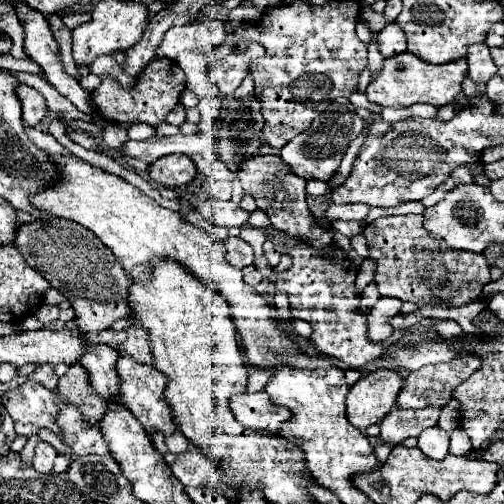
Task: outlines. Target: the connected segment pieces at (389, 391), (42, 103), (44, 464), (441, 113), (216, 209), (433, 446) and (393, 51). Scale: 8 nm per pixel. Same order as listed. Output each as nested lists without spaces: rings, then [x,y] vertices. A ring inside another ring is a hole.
[[[384,370],[384,378],[376,378],[374,374],[358,380],[348,396],[346,396],[346,416],[348,416],[348,422],[360,430],[366,430],[368,426],[372,424],[378,424],[382,422],[382,418],[396,406],[396,398],[398,398],[398,392],[402,388],[402,378],[398,372],[394,370]]]
[[[22,84],[18,88],[18,96],[22,100],[22,116],[24,116],[22,120],[24,120],[24,124],[28,124],[28,126],[40,124],[42,118],[46,116],[46,110],[48,110],[44,96],[38,90],[34,90],[26,84]]]
[[[40,442],[36,446],[36,456],[34,456],[34,462],[32,462],[32,468],[40,474],[50,474],[52,472],[52,464],[54,464],[54,458],[56,458],[56,450],[52,444],[48,442]]]
[[[461,92],[460,96],[458,96],[458,98],[454,102],[452,102],[452,104],[447,104],[446,106],[439,108],[437,118],[442,121],[451,120],[454,116],[456,104],[464,97],[465,97],[464,92]]]
[[[208,198],[208,200],[202,200],[196,204],[196,208],[202,212],[204,218],[208,218],[212,224],[216,226],[226,226],[226,228],[240,228],[248,222],[248,212],[244,212],[238,204],[234,202],[220,202],[220,200],[214,200],[214,198]]]
[[[438,425],[426,429],[418,436],[418,448],[436,460],[442,460],[449,453],[450,436]]]
[[[390,22],[380,34],[378,34],[378,50],[384,58],[396,56],[406,52],[406,36],[402,28],[398,28],[396,22]]]

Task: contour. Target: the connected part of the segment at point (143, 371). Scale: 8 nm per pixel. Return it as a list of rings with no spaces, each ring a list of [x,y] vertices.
[[[120,356],[116,362],[116,372],[120,378],[120,390],[118,390],[118,404],[128,408],[136,420],[144,426],[146,434],[150,436],[152,432],[160,432],[164,436],[174,434],[178,428],[172,422],[172,414],[170,414],[170,406],[164,400],[164,386],[166,386],[166,376],[162,372],[158,372],[154,366],[146,366],[146,364],[134,364],[134,360],[130,360],[130,356]]]

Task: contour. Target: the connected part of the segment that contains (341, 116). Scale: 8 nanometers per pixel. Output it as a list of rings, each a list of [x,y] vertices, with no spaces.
[[[330,104],[326,112],[322,112],[320,118],[312,122],[308,130],[292,138],[282,150],[282,160],[292,168],[294,174],[298,174],[304,180],[322,180],[330,182],[340,168],[342,156],[348,148],[348,144],[354,138],[354,122],[362,122],[362,118],[356,114],[356,108],[352,104]]]

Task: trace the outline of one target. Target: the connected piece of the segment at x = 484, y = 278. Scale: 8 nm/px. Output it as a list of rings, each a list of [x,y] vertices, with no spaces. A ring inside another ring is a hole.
[[[406,214],[406,216],[384,216],[374,222],[370,222],[364,228],[364,236],[368,240],[368,250],[370,258],[376,260],[376,284],[380,288],[382,296],[396,296],[400,300],[410,300],[410,302],[448,302],[448,306],[466,306],[482,294],[482,288],[490,282],[490,264],[484,258],[484,254],[476,254],[465,250],[452,250],[442,244],[442,240],[430,236],[424,226],[422,226],[422,216],[420,214]]]

